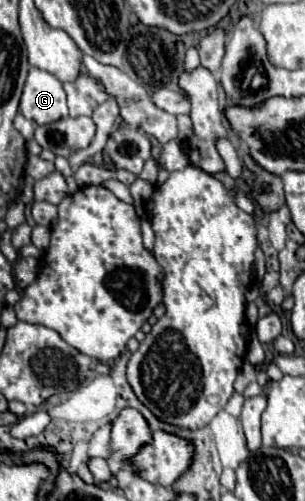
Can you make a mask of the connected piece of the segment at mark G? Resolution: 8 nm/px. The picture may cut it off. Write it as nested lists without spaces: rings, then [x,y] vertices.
[[[31,67],[19,111],[37,125],[67,117],[67,95],[61,81],[43,69]]]

